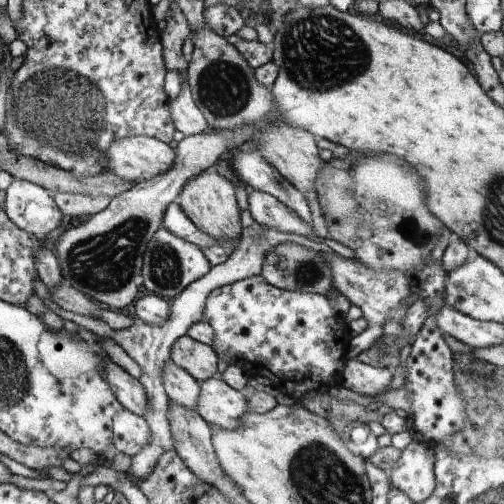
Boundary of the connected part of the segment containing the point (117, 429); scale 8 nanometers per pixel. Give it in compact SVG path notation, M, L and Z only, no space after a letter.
M124 409L113 419L113 432L116 452L124 452L131 457L145 448L151 436L147 420L128 409Z

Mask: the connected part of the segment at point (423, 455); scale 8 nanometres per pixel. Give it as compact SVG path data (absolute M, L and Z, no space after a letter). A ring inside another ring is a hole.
M413 440L403 450L402 457L398 460L398 463L395 463L393 467L388 470L390 472L390 481L393 482L392 485L402 489L404 494L409 496L413 503L424 502L436 488L434 469L439 453L440 452L432 445Z

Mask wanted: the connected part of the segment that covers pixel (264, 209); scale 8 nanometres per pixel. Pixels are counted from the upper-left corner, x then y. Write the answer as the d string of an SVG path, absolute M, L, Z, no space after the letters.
M253 190L247 196L248 209L256 223L290 234L314 235L312 224L304 222L297 214L267 192Z

